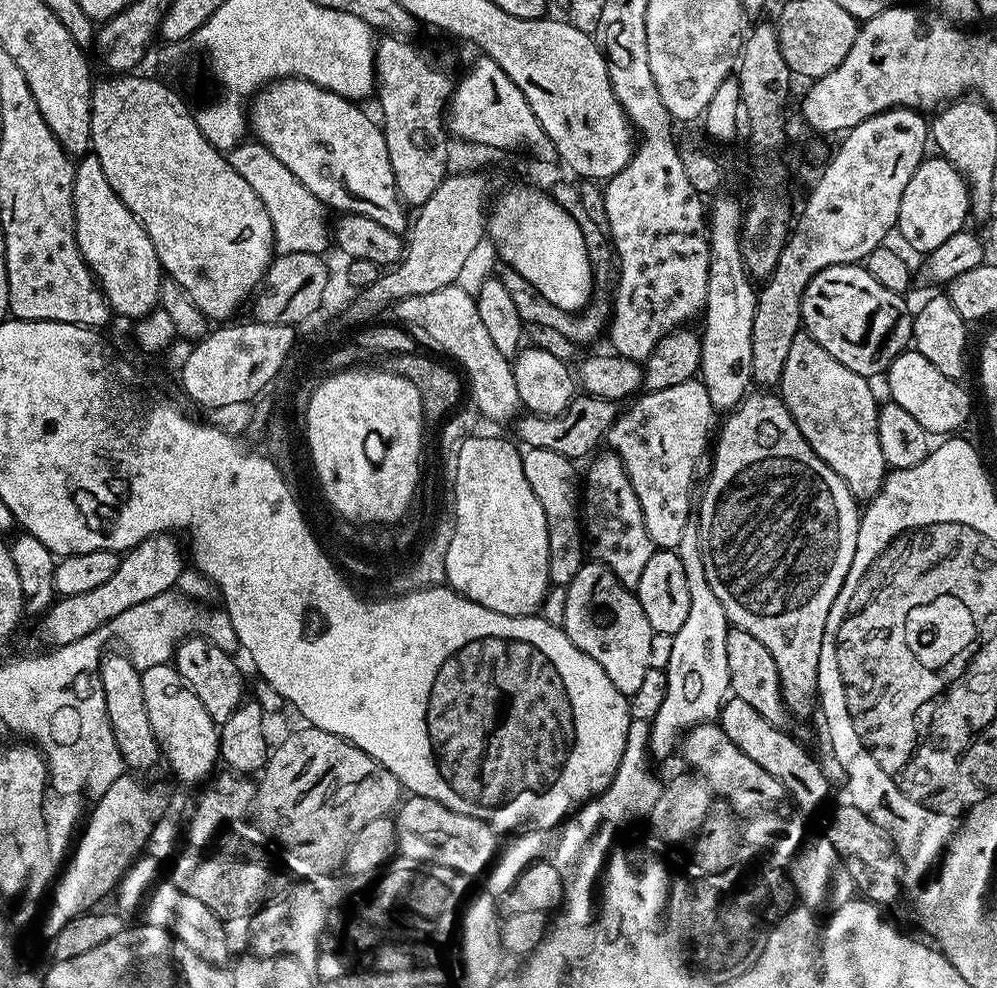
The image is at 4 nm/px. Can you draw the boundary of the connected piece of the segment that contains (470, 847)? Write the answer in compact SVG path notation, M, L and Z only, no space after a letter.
M409 795L395 809L394 819L396 821L396 847L400 856L427 860L429 864L450 866L476 878L479 877L479 872L484 867L487 869L498 855L497 829L485 820L458 814L442 806L442 802L437 800L431 800L425 796Z

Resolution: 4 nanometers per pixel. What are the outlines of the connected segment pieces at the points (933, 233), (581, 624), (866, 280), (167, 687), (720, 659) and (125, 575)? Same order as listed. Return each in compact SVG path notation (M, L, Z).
M925 158L914 170L914 178L902 193L902 206L898 206L896 228L898 236L905 240L916 252L927 254L938 250L946 238L958 234L965 227L964 219L969 219L972 203L968 197L968 184L943 158Z
M589 559L574 574L573 580L563 589L562 594L564 594L564 621L562 621L564 633L570 638L570 642L574 642L574 646L578 646L578 650L594 658L594 662L598 662L598 666L606 670L606 678L610 678L610 682L618 686L623 696L631 698L634 690L642 686L646 670L654 664L652 660L654 633L650 622L646 622L646 614L642 614L642 606L635 591L618 582L618 578L604 564Z
M835 264L826 270L822 270L818 274L814 274L814 278L810 278L810 282L806 286L806 290L802 294L802 302L800 303L800 322L803 331L808 332L808 336L815 347L826 350L826 354L830 354L830 358L834 358L838 362L842 362L842 366L846 366L846 370L850 370L854 374L865 378L873 378L872 376L883 377L887 373L888 367L894 362L894 358L898 358L900 352L905 351L912 344L912 317L913 313L908 312L908 304L904 301L905 297L901 293L894 290L886 290L886 286L882 286L882 282L878 282L878 278L874 278L868 273L867 267L860 264Z
M171 663L150 666L141 671L142 698L146 698L146 715L154 729L160 755L184 784L207 781L217 771L220 760L220 730L217 721L206 714L206 706L184 687L184 679Z
M689 518L686 522L686 530L682 530L682 538L674 551L682 562L682 570L686 570L686 587L690 589L690 614L686 614L682 630L671 637L668 664L664 668L666 698L662 698L662 706L658 706L658 714L654 714L650 722L648 750L655 759L657 756L660 760L666 759L675 748L677 751L689 728L715 721L730 692L726 666L726 638L730 627L728 615L726 610L722 610L722 602L718 602L714 590L710 590L710 582L706 582L700 526L695 519Z
M167 532L146 538L120 556L118 570L114 570L114 575L102 582L102 586L82 594L60 596L39 617L40 640L44 646L53 649L78 642L78 638L86 638L86 634L107 626L122 614L122 610L130 610L130 606L138 606L138 602L147 602L150 598L158 598L158 594L173 591L186 567L185 553L184 556L180 553L176 540L179 539Z

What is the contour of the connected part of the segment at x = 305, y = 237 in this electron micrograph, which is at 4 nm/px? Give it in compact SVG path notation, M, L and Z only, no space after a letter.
M241 142L238 146L231 148L226 153L230 166L246 178L247 184L262 198L262 206L266 206L266 214L270 214L270 226L272 227L272 242L275 251L281 256L286 254L306 254L315 252L317 254L327 253L330 248L330 220L326 215L326 209L266 146L259 142Z

